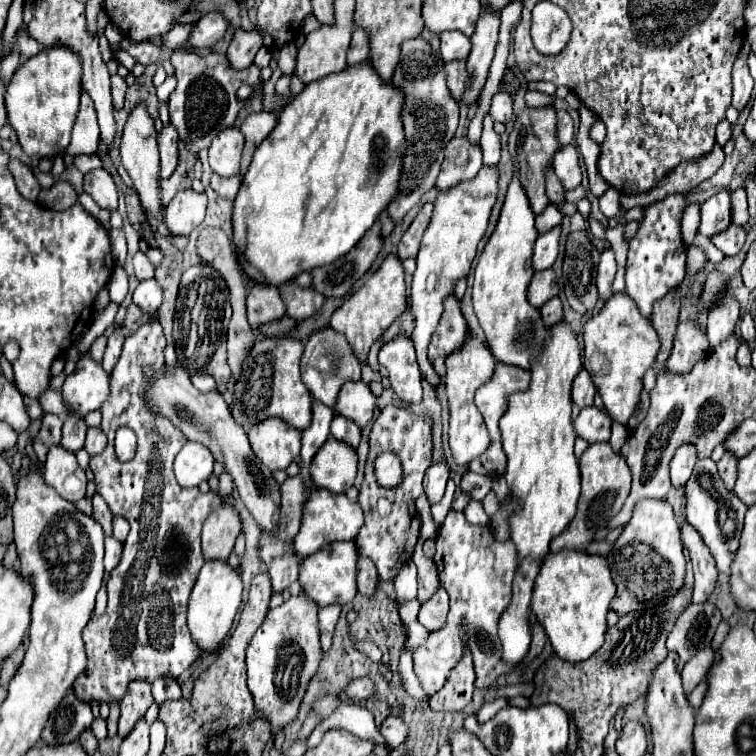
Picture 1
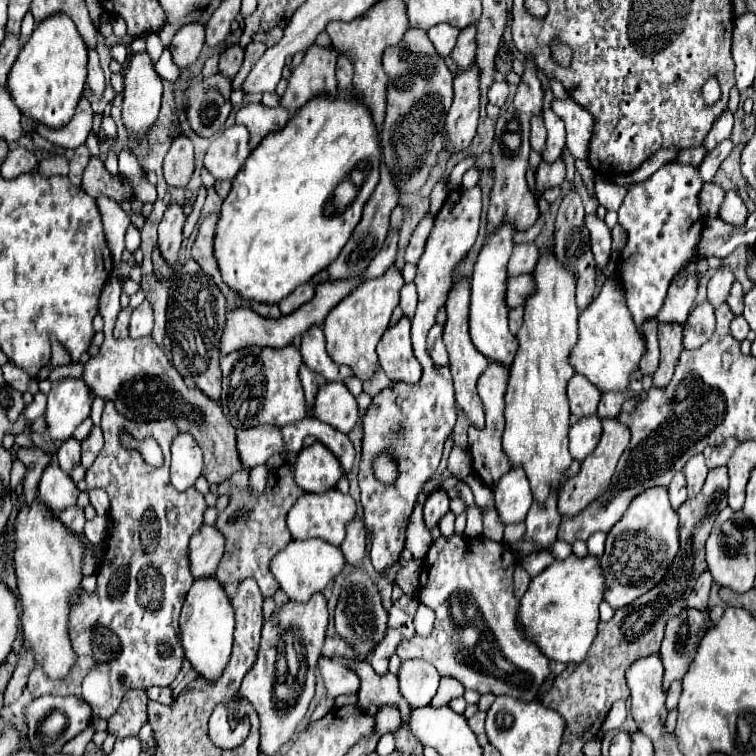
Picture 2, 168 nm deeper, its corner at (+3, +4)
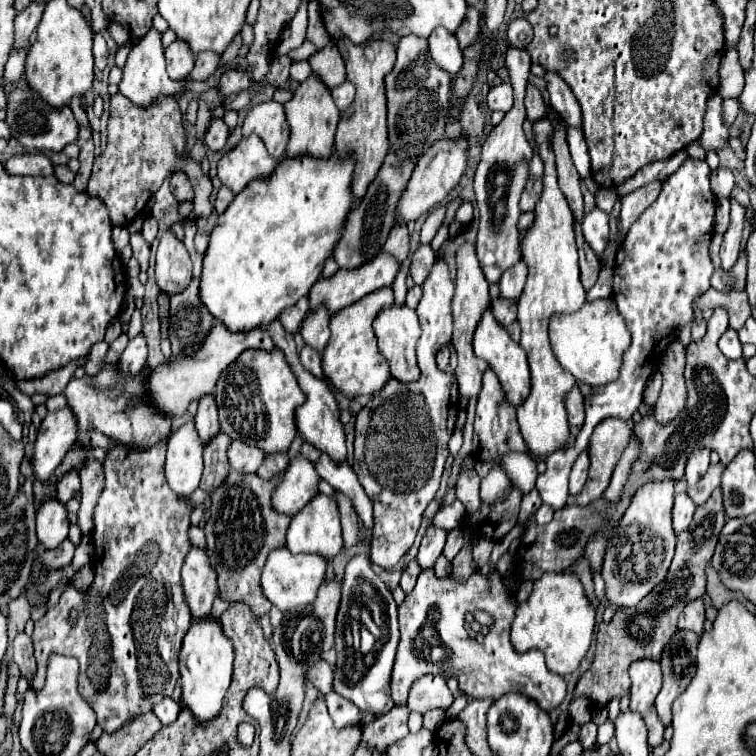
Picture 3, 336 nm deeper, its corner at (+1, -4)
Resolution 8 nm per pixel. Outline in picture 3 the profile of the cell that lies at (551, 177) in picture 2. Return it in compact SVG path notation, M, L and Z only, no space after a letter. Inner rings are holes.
M530 179L524 187L524 193L522 193L522 199L520 199L520 211L522 213L528 213L534 209L536 201L540 199L542 195L542 181L540 179Z

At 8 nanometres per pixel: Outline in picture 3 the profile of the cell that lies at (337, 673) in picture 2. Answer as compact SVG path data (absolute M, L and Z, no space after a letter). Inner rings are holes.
M318 661L316 665L312 665L306 673L306 679L310 683L314 683L314 687L326 695L332 691L332 677L334 677L334 667L328 665L326 661Z

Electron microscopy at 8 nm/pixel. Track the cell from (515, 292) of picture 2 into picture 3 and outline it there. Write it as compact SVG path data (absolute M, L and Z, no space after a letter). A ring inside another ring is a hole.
M496 299L496 301L492 301L492 313L494 313L494 319L502 327L508 327L510 323L516 321L516 301Z

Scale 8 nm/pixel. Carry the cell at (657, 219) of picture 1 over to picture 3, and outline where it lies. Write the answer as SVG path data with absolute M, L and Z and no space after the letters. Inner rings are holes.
M686 159L678 171L674 171L662 187L660 197L634 221L630 227L624 243L618 249L616 265L614 265L614 301L620 309L620 313L626 317L628 329L632 333L632 343L624 351L622 357L622 367L620 367L620 377L604 387L594 387L590 395L584 397L584 411L586 411L586 421L580 427L580 433L572 443L568 443L568 449L560 449L552 453L546 459L546 471L538 475L536 489L540 491L540 497L546 505L552 509L562 509L566 505L568 497L568 475L574 465L574 461L588 449L590 435L594 427L606 419L606 417L620 417L620 419L630 419L634 411L640 407L642 393L646 387L646 381L650 375L658 369L658 361L664 355L666 347L680 337L682 327L692 321L692 301L704 293L710 287L710 277L714 273L714 265L710 261L708 245L710 245L710 235L714 231L714 211L716 211L716 197L710 191L710 167L706 161L696 161L696 159Z

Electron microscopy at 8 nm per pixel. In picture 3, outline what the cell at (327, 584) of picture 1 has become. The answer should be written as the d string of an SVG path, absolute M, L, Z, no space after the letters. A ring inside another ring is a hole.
M278 547L268 555L262 571L262 593L280 611L294 609L298 605L308 605L316 599L316 591L326 575L326 559L320 555L292 555L286 547Z

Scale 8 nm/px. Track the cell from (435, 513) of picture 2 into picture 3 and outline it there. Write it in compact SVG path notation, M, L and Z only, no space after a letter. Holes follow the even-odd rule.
M430 525L428 531L426 531L426 535L424 535L424 539L422 539L422 545L418 549L418 555L416 555L416 561L418 561L418 565L420 565L422 571L434 567L436 559L442 553L444 543L446 543L446 531Z

